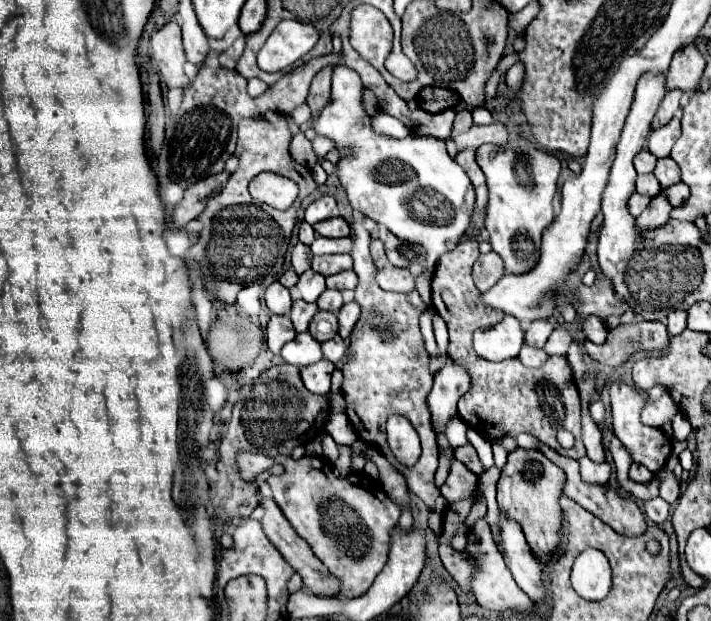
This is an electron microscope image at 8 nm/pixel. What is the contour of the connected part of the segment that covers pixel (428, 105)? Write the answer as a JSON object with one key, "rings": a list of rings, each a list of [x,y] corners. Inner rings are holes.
{"rings":[[[425,87],[417,93],[417,103],[427,113],[441,113],[445,109],[453,109],[459,103],[459,95],[449,89],[437,89],[437,87]]]}

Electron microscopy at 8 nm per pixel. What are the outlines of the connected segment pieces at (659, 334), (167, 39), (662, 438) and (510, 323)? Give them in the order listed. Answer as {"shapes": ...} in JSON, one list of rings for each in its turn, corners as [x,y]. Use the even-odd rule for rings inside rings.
{"shapes":[[[[639,319],[631,325],[619,325],[617,329],[611,329],[603,345],[593,345],[591,341],[585,341],[583,345],[587,355],[597,363],[618,367],[621,363],[625,363],[627,351],[635,353],[635,351],[667,349],[669,335],[663,323],[649,323]]],[[[177,21],[167,23],[163,29],[151,35],[151,59],[159,67],[159,73],[169,89],[185,89],[189,85],[183,65],[185,65],[185,51],[181,43],[181,29]]],[[[617,379],[609,385],[609,395],[613,407],[613,431],[617,439],[629,449],[635,463],[645,465],[649,471],[661,471],[671,455],[673,441],[661,429],[641,423],[641,409],[647,405],[647,399],[637,391],[635,385],[627,385],[623,379]]],[[[505,315],[503,321],[489,329],[479,329],[473,335],[473,347],[477,355],[487,361],[505,361],[519,355],[523,345],[523,329],[517,319]]]]}

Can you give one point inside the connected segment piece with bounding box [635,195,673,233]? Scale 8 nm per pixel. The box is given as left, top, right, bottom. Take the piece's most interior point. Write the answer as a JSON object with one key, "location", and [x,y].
{"location":[656,215]}

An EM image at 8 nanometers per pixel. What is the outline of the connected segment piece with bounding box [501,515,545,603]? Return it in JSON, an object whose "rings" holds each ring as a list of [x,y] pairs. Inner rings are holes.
{"rings":[[[501,515],[501,547],[505,551],[507,567],[517,581],[517,585],[527,593],[533,603],[545,599],[545,585],[541,579],[541,565],[529,551],[521,527]]]}

